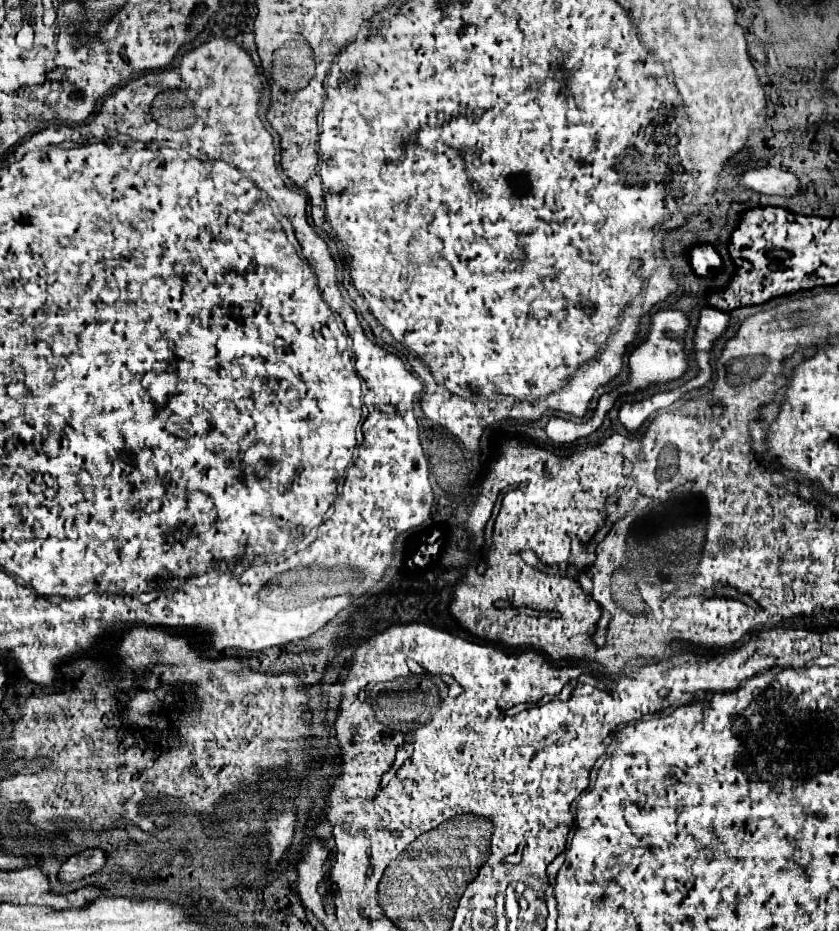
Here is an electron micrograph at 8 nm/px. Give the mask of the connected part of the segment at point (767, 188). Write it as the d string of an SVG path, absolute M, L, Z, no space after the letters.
M760 167L760 169L748 169L740 183L750 187L756 193L762 195L782 195L782 197L794 197L802 191L802 185L798 177L790 171L782 171L776 167Z

